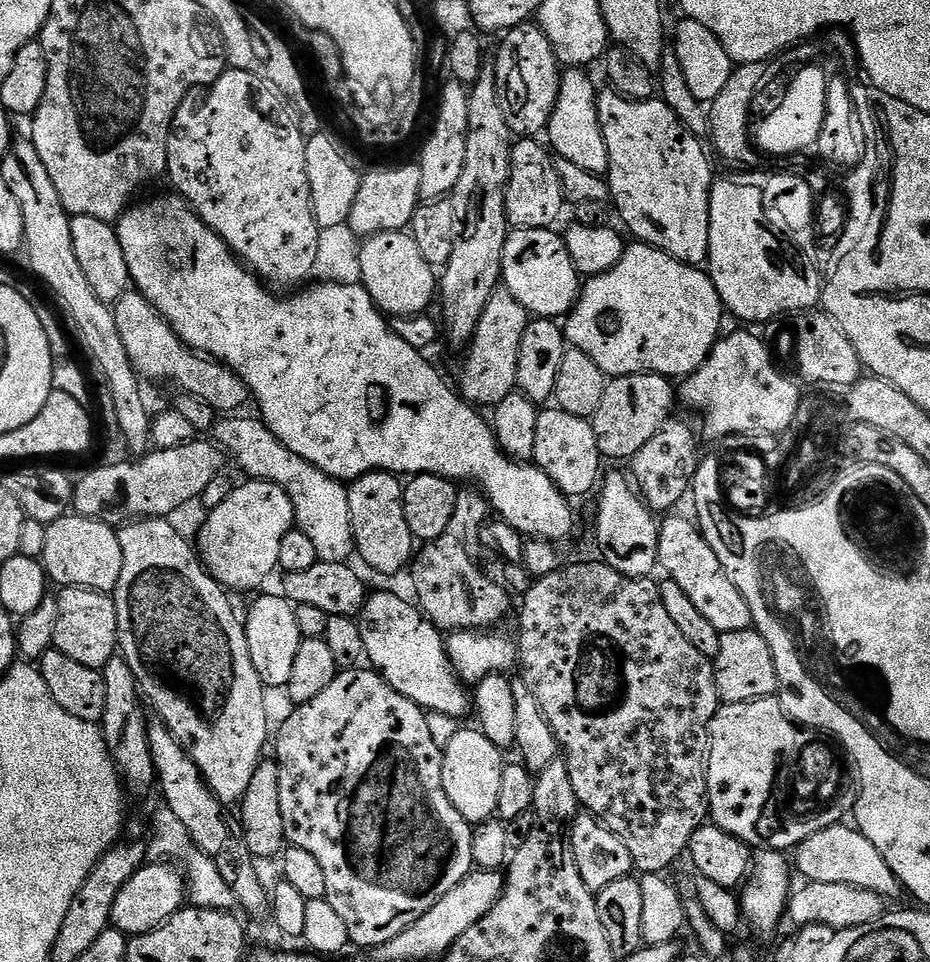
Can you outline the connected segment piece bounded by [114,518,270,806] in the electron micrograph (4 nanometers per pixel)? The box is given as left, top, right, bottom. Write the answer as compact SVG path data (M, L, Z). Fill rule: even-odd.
M141 518L141 519L139 519L139 520L137 520L137 521L135 521L135 522L129 522L129 523L127 523L127 524L125 524L125 525L123 525L123 527L121 527L121 528L120 528L120 529L119 529L119 532L118 532L118 535L119 535L119 537L120 537L120 545L121 545L121 546L122 546L122 574L121 574L121 575L120 575L120 577L119 577L119 578L118 578L118 586L117 586L117 587L116 587L116 591L115 591L115 593L114 593L114 599L115 599L115 602L116 602L116 613L117 613L117 614L118 614L118 638L119 638L119 639L120 639L120 643L119 643L119 645L118 645L118 652L119 652L119 655L121 655L121 656L123 656L123 658L124 658L124 661L125 661L125 662L127 662L127 663L128 663L128 665L129 665L129 666L130 666L130 670L131 670L131 671L132 671L132 673L133 673L133 674L134 674L134 678L135 678L135 679L136 679L136 683L137 683L137 685L138 685L138 687L139 687L139 689L140 689L140 691L141 691L141 693L143 693L143 695L144 695L144 696L145 696L145 697L146 697L146 700L147 700L147 703L148 703L148 704L149 704L149 705L150 705L150 708L151 708L151 704L150 704L150 703L152 703L152 708L153 708L153 710L154 710L154 711L156 711L156 713L155 713L155 715L156 715L156 716L157 716L157 717L158 717L158 718L159 718L159 719L160 719L160 721L162 721L162 723L164 723L164 724L165 724L165 725L166 725L166 727L168 727L168 729L169 729L169 730L170 730L170 734L174 734L174 738L178 738L178 742L179 742L179 743L180 743L180 745L181 745L181 746L182 746L182 747L184 747L184 749L185 749L185 750L186 750L186 754L190 754L190 758L194 758L194 762L195 762L195 763L196 763L196 765L197 765L197 766L198 766L198 770L199 770L199 771L200 771L200 773L202 773L202 774L203 774L203 776L204 776L204 780L205 780L205 781L206 781L206 782L207 782L207 784L208 784L208 785L209 785L209 786L210 786L210 790L211 790L211 791L212 791L212 792L213 792L213 794L215 794L215 796L217 796L217 798L218 798L218 799L219 799L219 800L221 800L221 802L223 802L223 804L224 804L224 805L226 805L226 806L236 806L236 805L239 805L239 803L240 803L240 800L241 800L241 799L242 799L242 798L243 798L243 797L244 797L244 795L245 795L245 794L246 794L246 786L250 786L250 778L254 778L254 770L258 770L258 766L259 766L259 765L260 765L260 762L261 762L261 760L263 760L263 759L265 759L265 756L266 756L266 752L264 752L264 747L266 747L266 746L267 746L267 744L268 744L268 747L269 747L269 744L270 744L270 732L269 732L269 736L268 736L268 708L267 708L267 706L266 706L266 705L264 705L264 695L266 695L266 689L265 689L265 686L264 686L264 683L262 683L262 681L261 681L261 680L260 680L260 679L259 679L259 678L258 678L258 670L254 670L254 662L250 662L250 646L249 646L249 645L248 645L248 643L247 643L247 642L246 642L246 634L245 634L245 633L244 633L244 626L243 626L243 623L242 623L242 620L241 620L241 617L239 617L239 618L238 618L238 617L236 617L236 612L235 612L235 610L234 610L234 609L232 609L232 604L231 604L231 602L230 602L230 601L228 601L228 596L229 596L229 593L228 593L228 592L227 592L227 591L226 591L226 589L225 589L225 587L224 587L224 585L223 585L223 584L220 584L220 583L218 583L218 582L217 582L217 581L216 581L216 580L215 580L215 578L214 578L214 577L212 577L212 575L210 575L210 574L209 574L209 572L208 572L208 570L207 570L207 568L205 568L205 567L204 567L204 561L203 561L203 560L201 560L201 559L200 559L200 557L199 557L199 555L198 555L198 552L197 552L197 549L196 549L196 548L195 548L195 547L194 547L194 544L193 544L193 541L192 541L192 544L191 544L191 542L190 542L190 541L188 541L188 540L187 540L187 538L186 538L186 537L184 537L184 536L183 536L183 534L182 534L182 533L180 533L180 532L179 532L179 530L178 530L178 529L176 529L176 528L175 528L175 526L174 526L174 525L172 525L172 524L171 524L171 523L172 523L172 522L173 522L173 521L172 521L172 520L171 520L171 519L168 519L168 518Z

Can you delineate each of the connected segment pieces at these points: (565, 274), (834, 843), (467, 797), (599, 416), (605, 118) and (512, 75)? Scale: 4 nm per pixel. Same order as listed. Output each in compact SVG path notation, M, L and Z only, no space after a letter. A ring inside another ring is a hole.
M552 228L509 231L502 250L503 287L507 288L521 306L536 318L564 318L572 311L580 295L582 277L564 245L564 237Z
M841 822L830 826L821 832L805 835L804 841L795 849L794 868L805 877L805 881L817 884L818 882L836 882L846 886L856 886L862 890L877 892L879 896L891 898L901 895L902 885L896 876L886 866L886 858L874 850L874 842L870 842L859 828Z
M461 727L460 732L454 734L450 746L443 748L442 786L454 810L458 810L462 818L466 818L469 824L475 826L496 816L506 757L501 748L494 746L494 742L490 742L490 738L486 738L483 732L472 728Z
M643 372L633 376L618 376L608 380L602 394L602 403L592 417L594 438L598 438L598 450L605 461L631 461L633 456L658 434L658 430L673 415L672 407L678 404L678 392L667 376Z
M615 90L601 91L596 97L596 105L598 106L598 118L600 119L600 129L604 135L606 142L606 150L608 151L608 170L606 179L608 188L612 192L611 203L616 204L616 212L620 215L620 220L633 232L637 241L645 244L652 244L658 250L662 250L666 254L670 254L676 260L680 260L684 264L700 266L707 261L708 247L710 246L710 194L712 193L712 185L714 183L714 175L712 176L712 164L708 161L708 156L704 153L704 148L699 139L693 136L691 132L685 128L682 121L671 112L668 105L663 99L653 98L633 102L625 98Z
M535 22L520 24L503 33L500 50L496 54L494 67L496 69L496 85L498 86L498 98L502 106L502 114L506 114L506 126L510 126L513 137L536 138L547 129L552 111L556 105L560 90L560 77L562 65L556 59L554 50L550 44L550 38L541 30Z

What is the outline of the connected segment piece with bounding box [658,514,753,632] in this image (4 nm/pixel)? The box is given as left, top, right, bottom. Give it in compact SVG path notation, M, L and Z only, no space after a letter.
M665 515L659 521L660 558L658 564L662 572L664 568L663 575L669 580L678 582L678 586L682 586L683 592L690 597L690 602L694 602L694 606L698 606L702 618L706 618L706 622L710 622L710 626L714 626L714 630L733 632L752 628L752 615L746 598L742 598L738 586L734 586L734 582L730 582L722 562L718 562L718 554L714 554L714 550L710 550L710 542L706 542L697 521L692 518L687 520L684 516L676 515Z

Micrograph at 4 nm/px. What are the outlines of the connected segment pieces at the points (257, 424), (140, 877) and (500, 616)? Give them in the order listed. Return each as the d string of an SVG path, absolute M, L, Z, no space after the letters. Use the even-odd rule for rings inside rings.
M232 414L227 418L217 419L214 436L217 436L215 439L218 441L219 447L231 459L232 456L236 459L236 464L245 472L243 474L245 477L254 480L265 480L271 484L282 486L282 490L286 490L286 494L294 506L294 514L296 515L295 527L300 528L302 534L308 535L311 541L314 542L320 561L325 560L331 564L345 563L349 559L348 555L353 555L354 552L347 487L341 481L326 475L322 470L310 466L310 462L298 458L298 454L294 454L294 450L286 450L286 446L282 446L278 442L278 438L274 438L274 434L264 424L263 419L255 418L256 420L251 420L250 417L244 415Z
M156 862L145 863L138 869L130 882L118 890L118 898L114 898L111 927L131 938L153 932L158 926L166 923L173 914L179 912L186 904L186 876L175 863Z
M471 490L472 492L461 491L456 498L456 509L452 511L452 517L450 518L450 526L446 526L446 530L442 530L442 534L438 534L436 540L427 541L423 545L424 548L415 553L414 563L411 565L410 573L412 572L412 588L416 591L416 596L414 595L415 603L418 605L421 612L436 625L437 628L443 630L445 633L451 634L454 632L459 632L461 630L492 630L500 624L508 616L508 611L511 610L512 604L514 608L513 597L509 596L508 592L502 589L497 583L490 580L487 577L485 569L482 567L482 561L480 562L480 536L482 540L482 533L485 531L486 525L490 520L490 505L487 500L484 499L483 495L479 491Z

